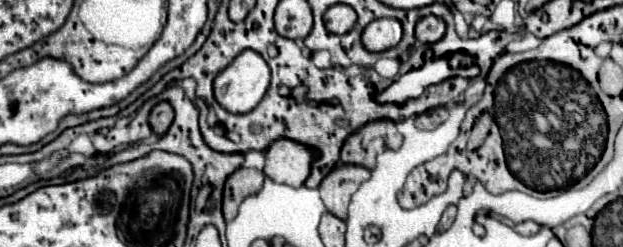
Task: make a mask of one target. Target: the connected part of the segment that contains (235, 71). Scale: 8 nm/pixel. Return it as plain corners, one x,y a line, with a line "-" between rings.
243,50
213,82
217,102
233,112
245,114
253,110
265,96
271,70
263,56
255,50

